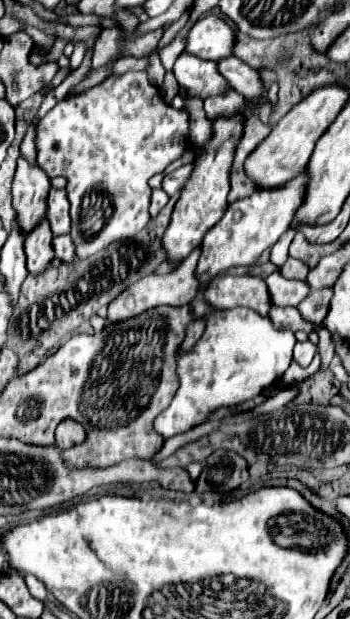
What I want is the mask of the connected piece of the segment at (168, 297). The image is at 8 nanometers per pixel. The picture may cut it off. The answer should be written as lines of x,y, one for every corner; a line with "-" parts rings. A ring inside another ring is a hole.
197,246
181,262
181,266
175,272
165,274
165,276
151,274
149,278
141,278
141,282
137,282
137,286
129,286
129,290
125,290
125,294
121,294
121,298
117,298
109,304
109,316
107,316
109,322
123,322
123,320
135,318
135,316
143,314
145,310
151,310
151,308
157,308
157,306
173,306
175,308
175,306
189,304
199,294
199,288
201,288
201,282
195,276
195,266
197,266
199,254
201,254
201,248

